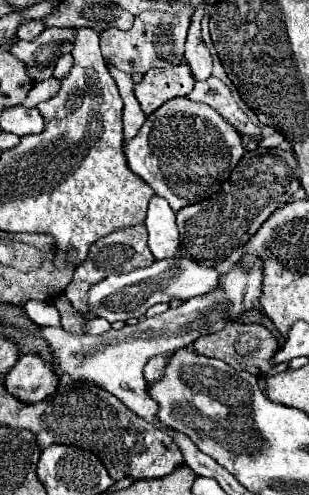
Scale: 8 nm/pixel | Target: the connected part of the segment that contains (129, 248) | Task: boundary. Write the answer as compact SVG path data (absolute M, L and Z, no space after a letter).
M145 224L141 226L133 226L131 230L119 230L113 232L101 240L97 240L91 248L89 254L85 258L85 262L81 262L75 268L75 276L73 282L65 288L65 296L71 300L71 304L79 310L79 312L89 312L89 300L87 300L87 292L93 284L101 282L103 278L111 276L111 274L125 274L137 268L145 268L151 266L155 262L149 246L147 246L147 228Z

